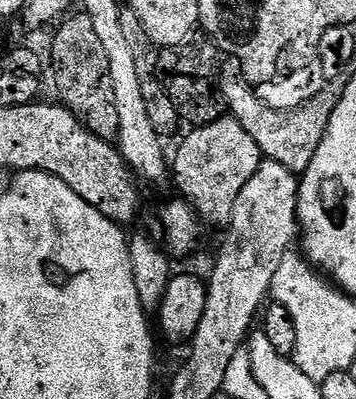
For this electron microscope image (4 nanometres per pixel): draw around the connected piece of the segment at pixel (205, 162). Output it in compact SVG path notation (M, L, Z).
M221 117L204 127L188 130L183 144L173 155L173 179L175 187L184 203L195 211L204 224L222 228L230 224L233 217L233 204L241 189L245 189L249 177L257 173L261 156L257 141L241 129L241 125L230 117Z

